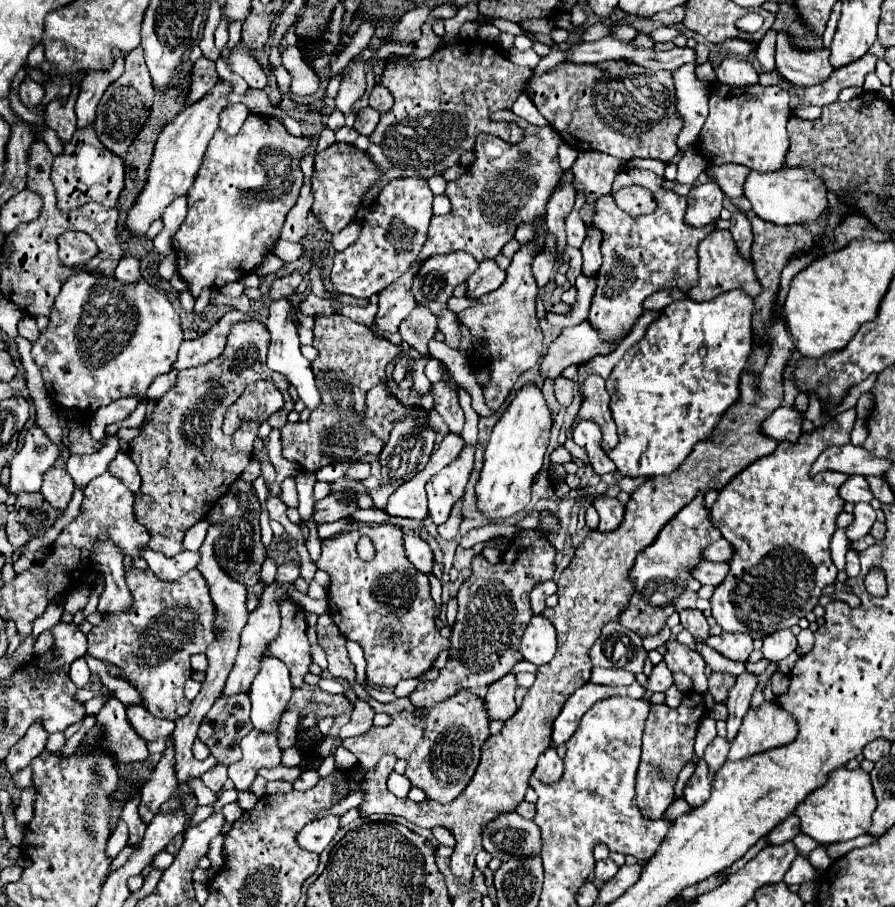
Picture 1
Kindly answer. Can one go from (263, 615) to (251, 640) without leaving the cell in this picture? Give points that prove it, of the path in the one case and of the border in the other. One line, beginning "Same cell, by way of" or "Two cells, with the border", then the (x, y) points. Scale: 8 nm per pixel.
Same cell, by way of (258, 627)

